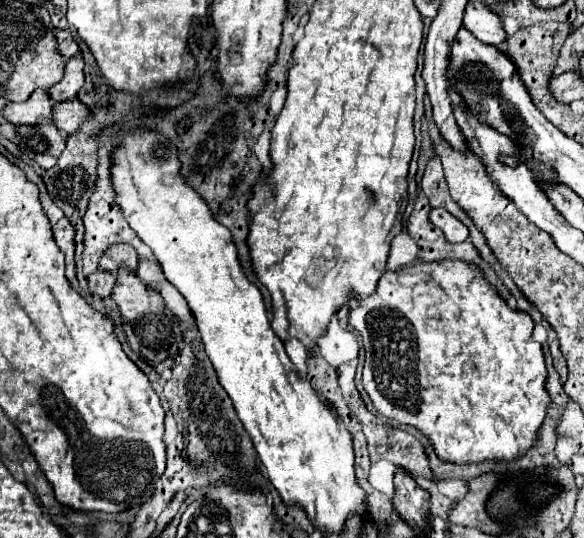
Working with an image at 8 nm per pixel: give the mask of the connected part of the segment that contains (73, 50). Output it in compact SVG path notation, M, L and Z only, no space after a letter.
M72 30L56 32L56 40L58 40L58 52L64 58L64 62L68 62L72 56L80 56L80 48Z

